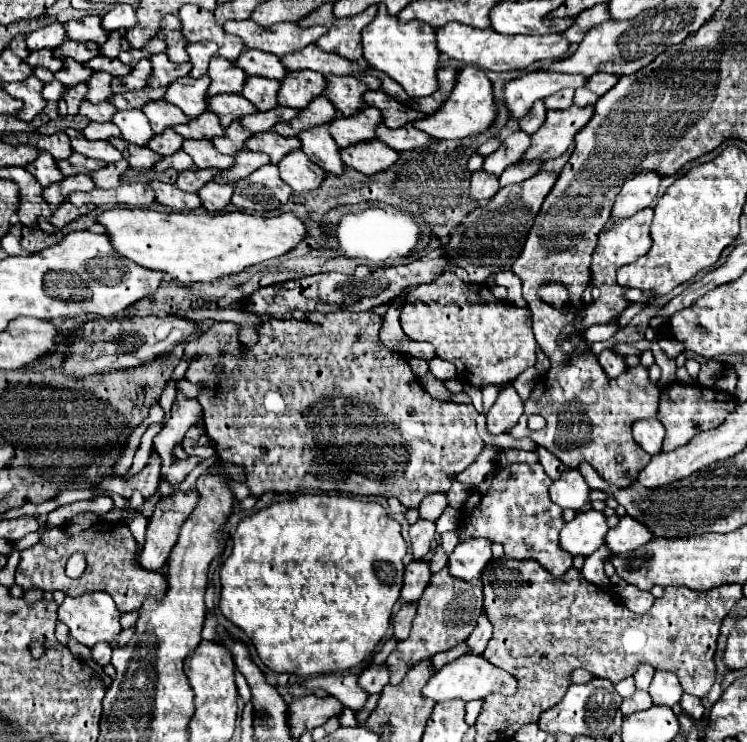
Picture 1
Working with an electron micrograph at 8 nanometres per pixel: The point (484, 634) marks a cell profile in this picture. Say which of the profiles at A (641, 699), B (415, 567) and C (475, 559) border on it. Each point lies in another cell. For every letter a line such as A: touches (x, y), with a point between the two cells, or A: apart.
A: apart
B: apart
C: apart

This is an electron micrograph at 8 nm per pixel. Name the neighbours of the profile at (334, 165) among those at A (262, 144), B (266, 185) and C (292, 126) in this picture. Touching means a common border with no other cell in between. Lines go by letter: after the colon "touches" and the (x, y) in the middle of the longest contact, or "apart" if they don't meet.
A: touches (300, 141)
B: apart
C: touches (312, 127)

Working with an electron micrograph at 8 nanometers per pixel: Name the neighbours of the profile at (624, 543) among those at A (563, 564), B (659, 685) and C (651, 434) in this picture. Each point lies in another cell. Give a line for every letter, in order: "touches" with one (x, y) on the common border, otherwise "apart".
A: apart
B: apart
C: apart

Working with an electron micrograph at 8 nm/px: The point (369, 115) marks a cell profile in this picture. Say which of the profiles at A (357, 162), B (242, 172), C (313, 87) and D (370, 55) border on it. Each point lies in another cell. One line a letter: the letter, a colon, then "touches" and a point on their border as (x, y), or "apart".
A: touches (359, 143)
B: apart
C: apart
D: apart

